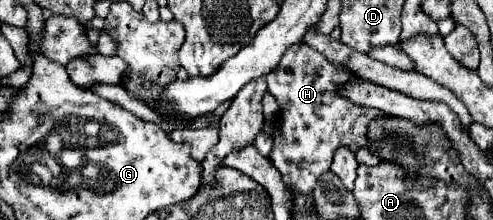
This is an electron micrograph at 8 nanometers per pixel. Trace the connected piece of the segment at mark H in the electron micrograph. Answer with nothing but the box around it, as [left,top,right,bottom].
[267,44,385,194]

